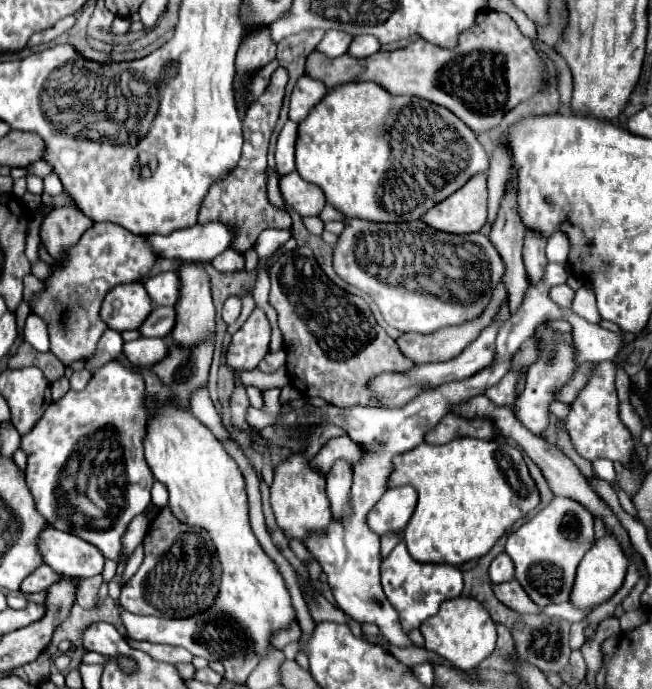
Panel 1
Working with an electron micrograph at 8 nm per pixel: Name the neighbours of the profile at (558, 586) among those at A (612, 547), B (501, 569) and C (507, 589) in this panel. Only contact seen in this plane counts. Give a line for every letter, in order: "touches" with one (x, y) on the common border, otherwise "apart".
A: touches (576, 569)
B: touches (512, 562)
C: touches (526, 593)

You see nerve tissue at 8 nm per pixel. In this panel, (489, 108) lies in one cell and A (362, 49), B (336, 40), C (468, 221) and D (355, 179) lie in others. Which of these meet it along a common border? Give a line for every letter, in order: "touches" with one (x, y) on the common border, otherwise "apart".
A: touches (363, 56)
B: touches (330, 56)
C: apart
D: touches (411, 95)

